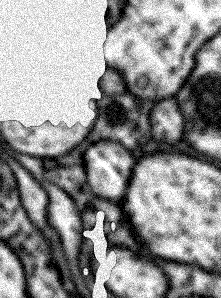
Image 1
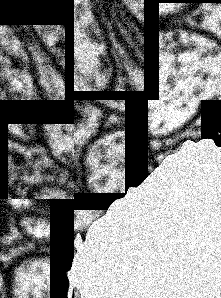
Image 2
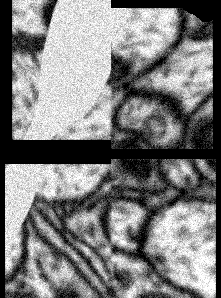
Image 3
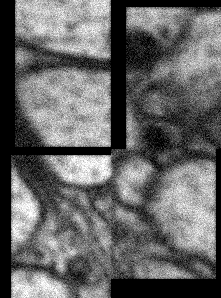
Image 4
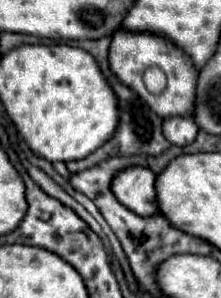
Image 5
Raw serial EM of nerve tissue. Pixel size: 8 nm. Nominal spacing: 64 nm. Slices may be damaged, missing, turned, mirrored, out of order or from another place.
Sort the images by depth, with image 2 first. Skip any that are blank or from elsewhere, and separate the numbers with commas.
2, 5, 3, 4, 1

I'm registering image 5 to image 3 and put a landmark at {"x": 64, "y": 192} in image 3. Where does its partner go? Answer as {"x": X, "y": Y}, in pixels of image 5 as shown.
{"x": 64, "y": 151}

